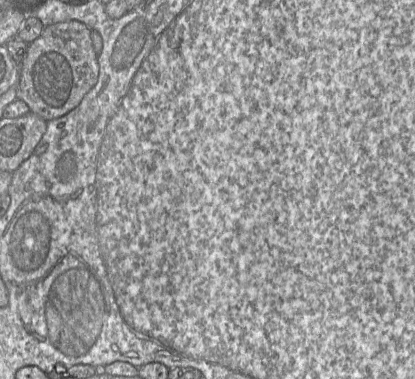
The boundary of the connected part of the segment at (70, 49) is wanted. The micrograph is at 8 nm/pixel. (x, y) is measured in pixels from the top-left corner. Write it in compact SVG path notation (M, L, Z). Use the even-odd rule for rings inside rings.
M76 20L44 27L41 35L28 44L19 65L17 99L23 100L30 112L46 121L61 117L74 109L97 83L99 64L91 31Z

